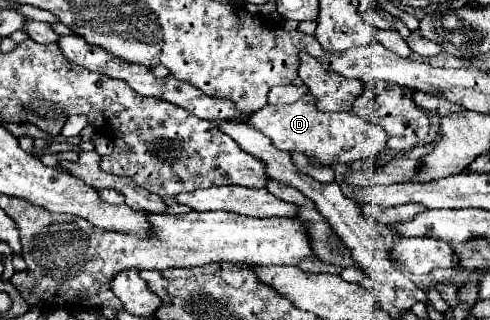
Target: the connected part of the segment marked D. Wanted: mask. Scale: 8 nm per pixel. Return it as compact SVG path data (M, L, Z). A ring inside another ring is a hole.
M305 94L293 104L273 106L267 104L263 110L251 114L249 124L263 132L273 146L287 152L303 152L313 154L321 164L343 164L353 160L367 160L377 156L387 142L387 134L381 126L365 122L361 116L353 112L317 112L317 100L311 94Z

